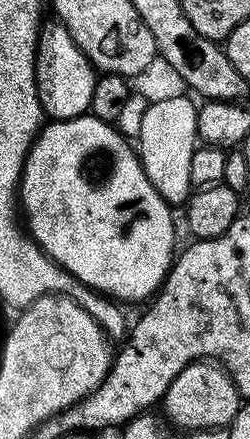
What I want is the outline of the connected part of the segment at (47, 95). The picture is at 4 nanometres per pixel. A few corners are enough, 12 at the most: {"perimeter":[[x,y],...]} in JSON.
{"perimeter":[[42,24],[35,82],[54,121],[84,116],[97,71],[68,29]]}

